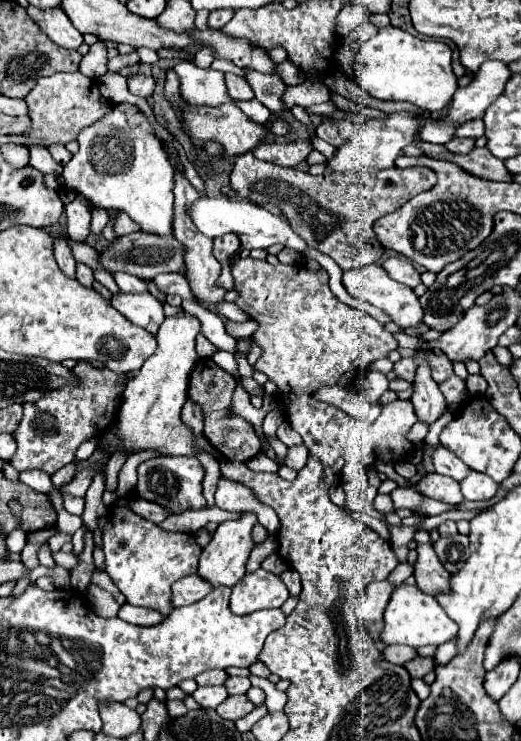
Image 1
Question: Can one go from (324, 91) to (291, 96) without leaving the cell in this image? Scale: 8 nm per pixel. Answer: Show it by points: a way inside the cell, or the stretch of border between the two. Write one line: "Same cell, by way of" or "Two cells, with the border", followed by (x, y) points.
Same cell, by way of (307, 99)

